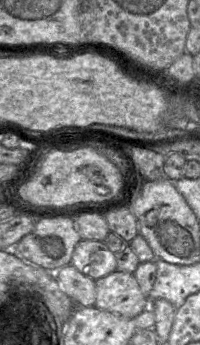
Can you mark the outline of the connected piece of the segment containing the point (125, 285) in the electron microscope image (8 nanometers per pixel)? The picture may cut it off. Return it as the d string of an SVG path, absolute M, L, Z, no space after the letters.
M114 271L95 280L95 307L125 318L133 318L150 306L132 273Z

